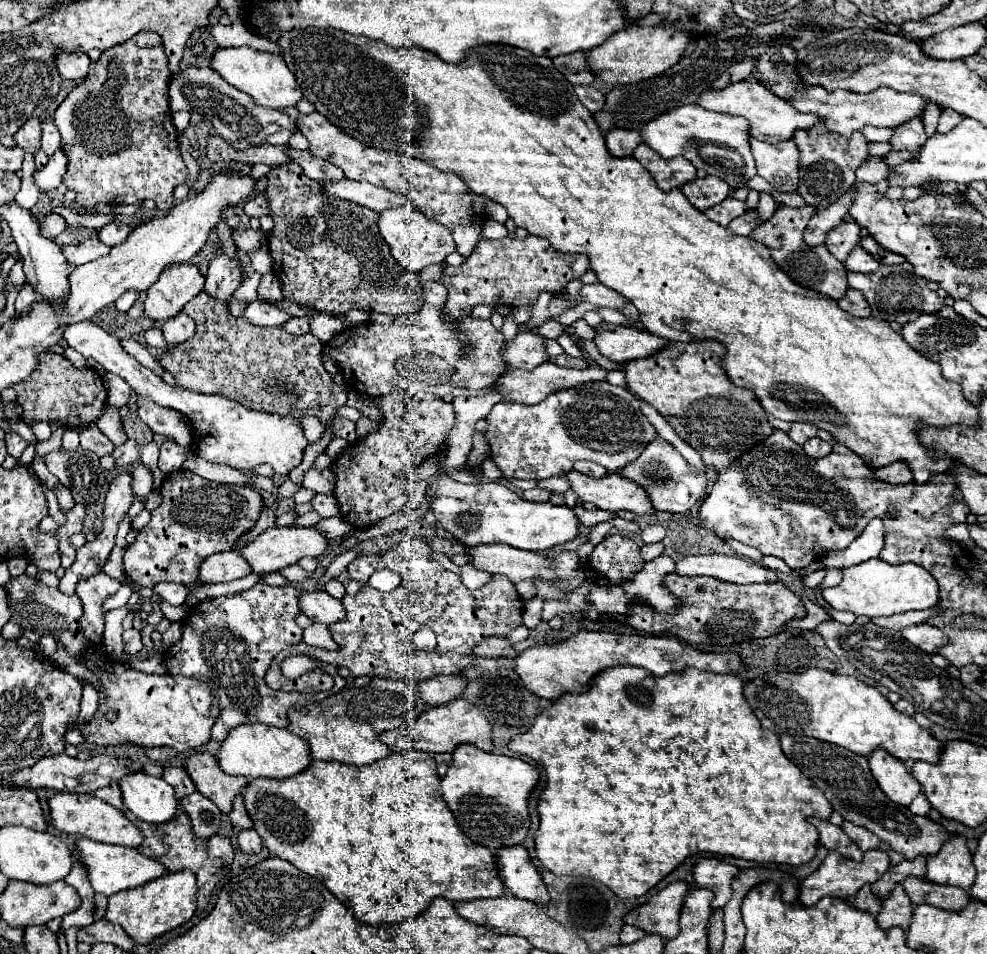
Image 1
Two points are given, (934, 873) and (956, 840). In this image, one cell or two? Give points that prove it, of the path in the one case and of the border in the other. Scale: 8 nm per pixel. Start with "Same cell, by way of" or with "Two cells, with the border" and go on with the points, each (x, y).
Same cell, by way of (951, 870)

